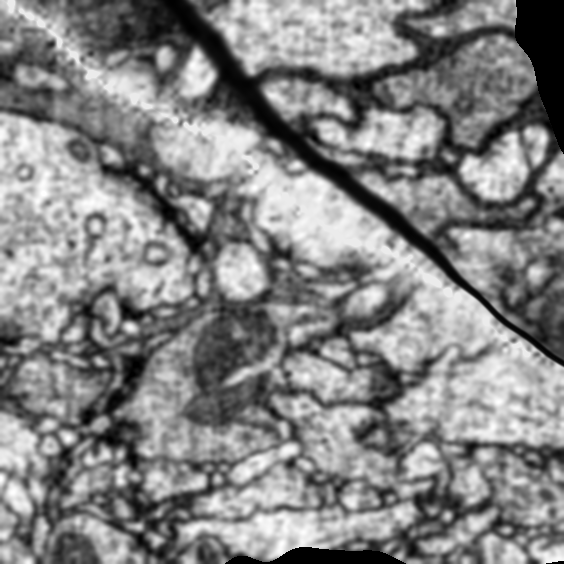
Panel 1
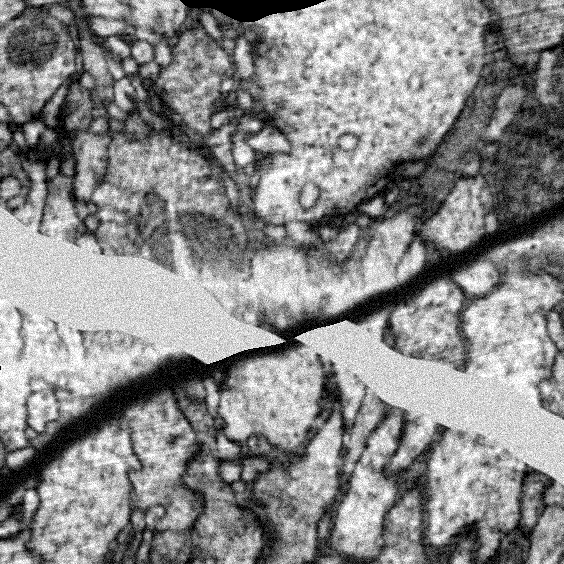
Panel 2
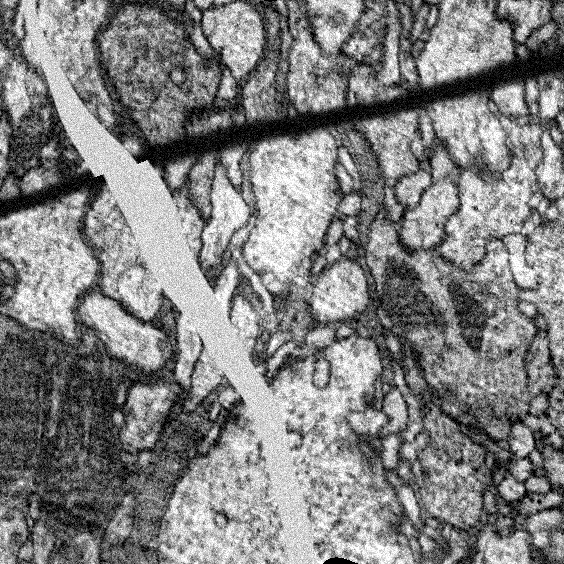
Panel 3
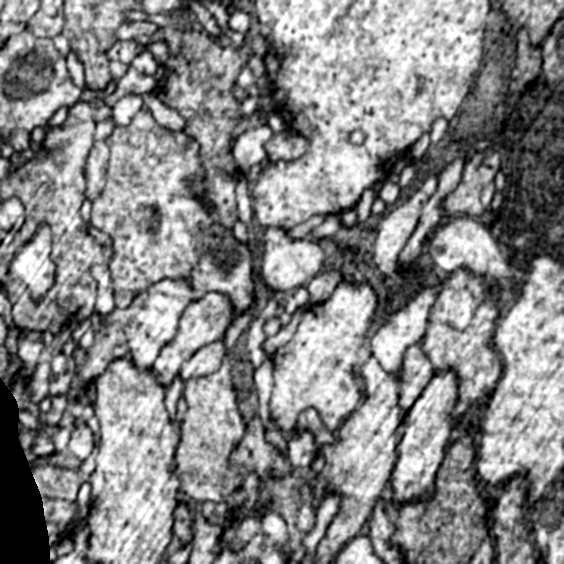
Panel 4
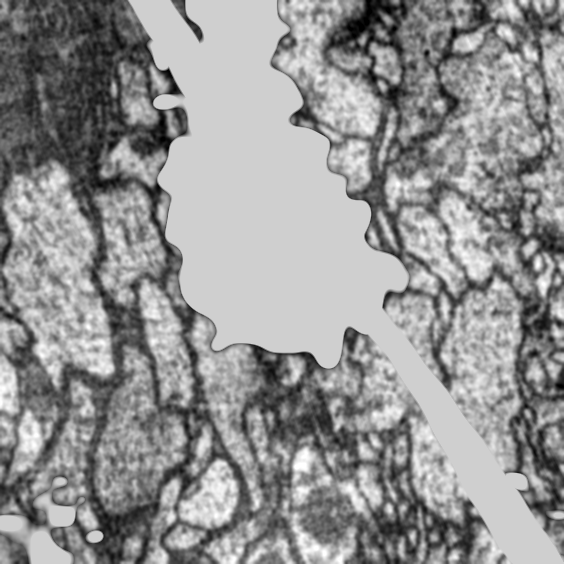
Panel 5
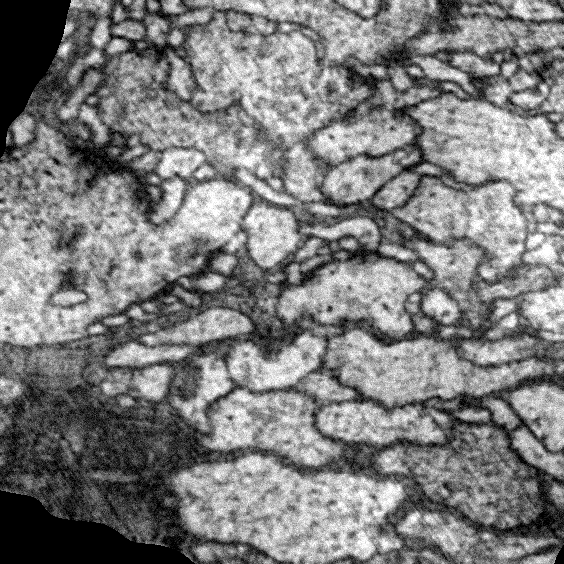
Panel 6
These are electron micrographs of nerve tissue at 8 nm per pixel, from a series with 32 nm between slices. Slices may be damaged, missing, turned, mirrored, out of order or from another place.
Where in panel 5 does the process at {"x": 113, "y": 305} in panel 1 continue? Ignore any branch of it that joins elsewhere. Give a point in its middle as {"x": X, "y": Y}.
{"x": 358, "y": 61}

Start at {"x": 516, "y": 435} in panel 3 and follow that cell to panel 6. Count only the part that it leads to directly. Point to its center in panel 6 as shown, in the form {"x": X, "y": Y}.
{"x": 176, "y": 37}

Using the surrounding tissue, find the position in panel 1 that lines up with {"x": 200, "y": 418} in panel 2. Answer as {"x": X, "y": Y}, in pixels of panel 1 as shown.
{"x": 395, "y": 287}

